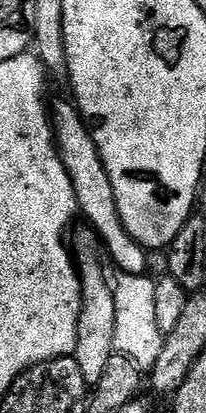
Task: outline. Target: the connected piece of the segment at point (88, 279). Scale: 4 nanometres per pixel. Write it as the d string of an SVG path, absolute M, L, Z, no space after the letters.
M90 229L73 230L72 256L76 262L78 282L82 285L82 313L79 315L79 337L73 357L84 371L87 386L100 383L104 376L104 366L115 352L116 343L116 299L111 278L106 278L106 269L102 266L102 249L98 246L98 237Z

